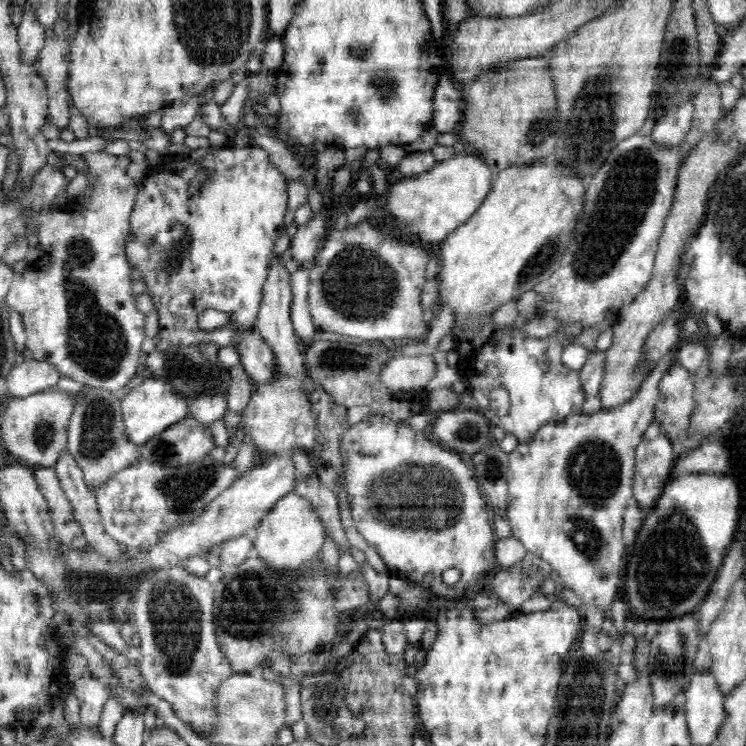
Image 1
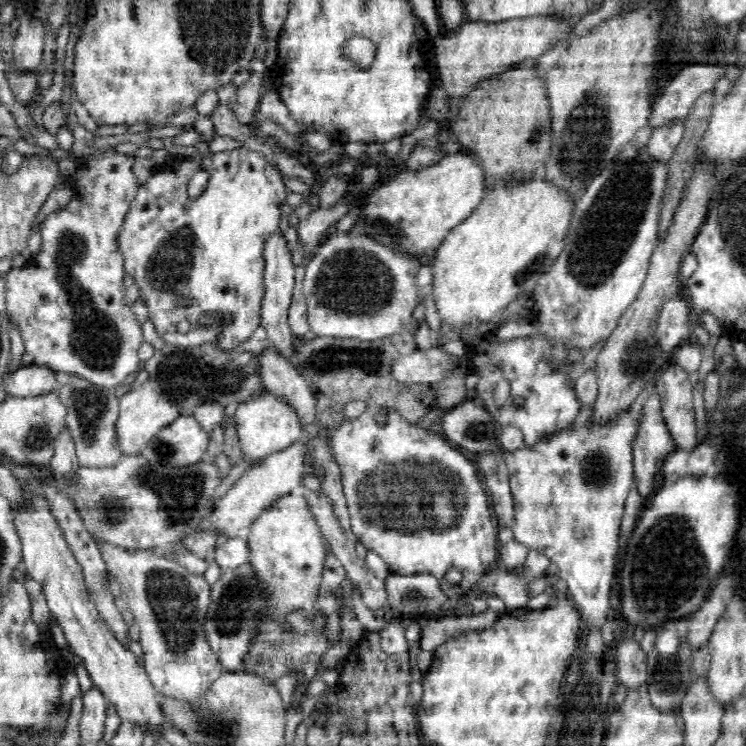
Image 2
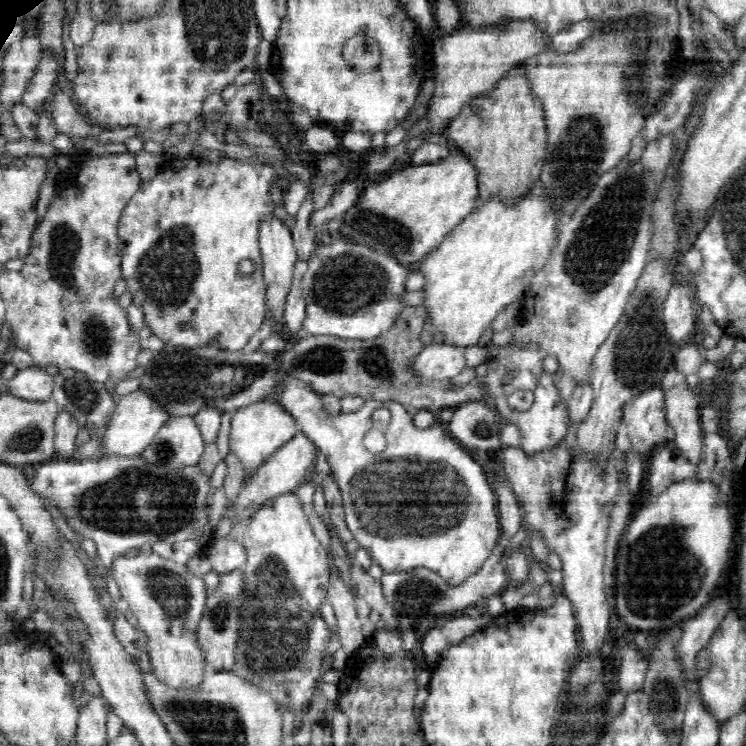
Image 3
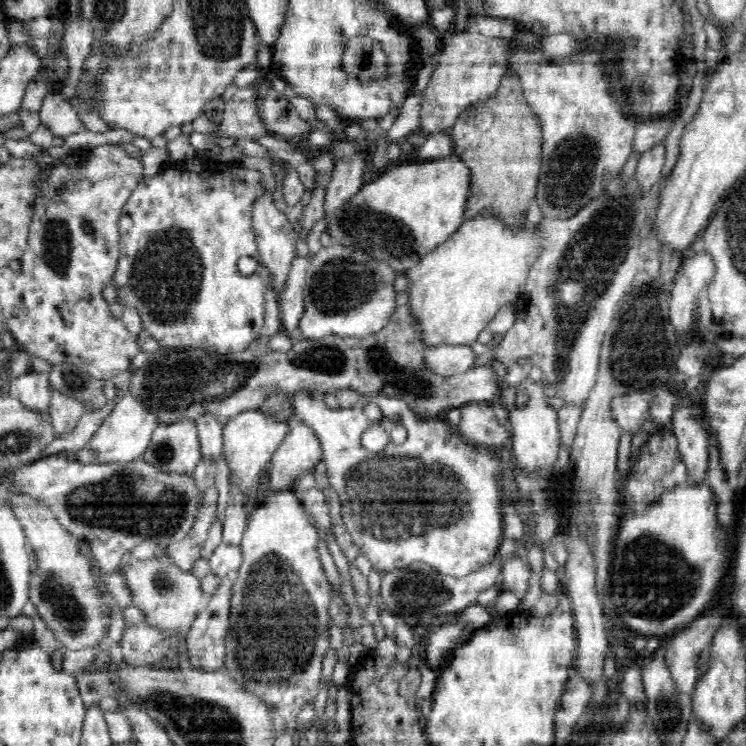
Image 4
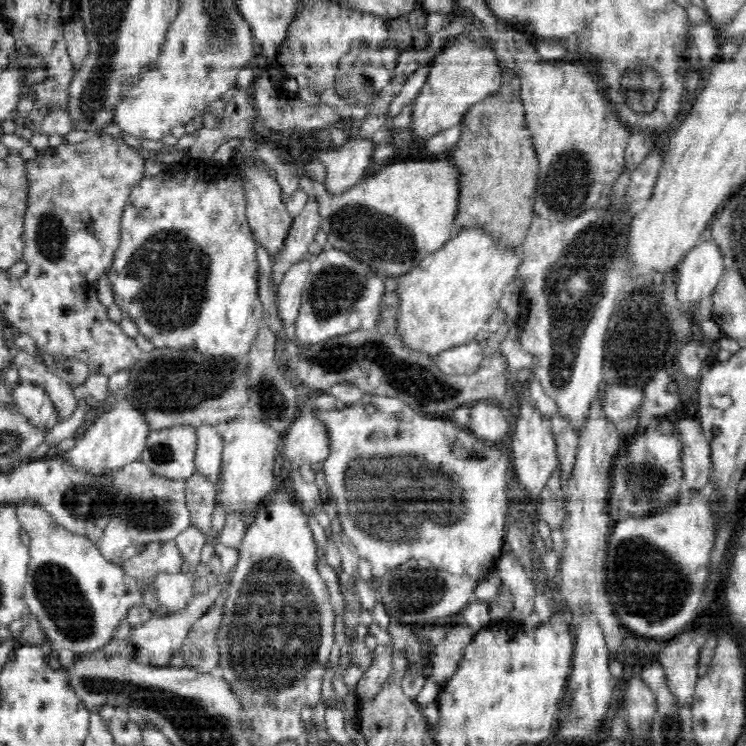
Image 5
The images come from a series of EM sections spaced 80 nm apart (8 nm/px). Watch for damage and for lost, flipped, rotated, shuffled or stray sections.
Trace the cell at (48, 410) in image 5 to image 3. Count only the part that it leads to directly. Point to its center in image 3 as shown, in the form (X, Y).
(34, 384)

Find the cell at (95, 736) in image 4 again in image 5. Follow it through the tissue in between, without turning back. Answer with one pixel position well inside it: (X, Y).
(99, 745)

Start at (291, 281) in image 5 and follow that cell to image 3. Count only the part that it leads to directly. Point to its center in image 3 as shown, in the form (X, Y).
(295, 316)

